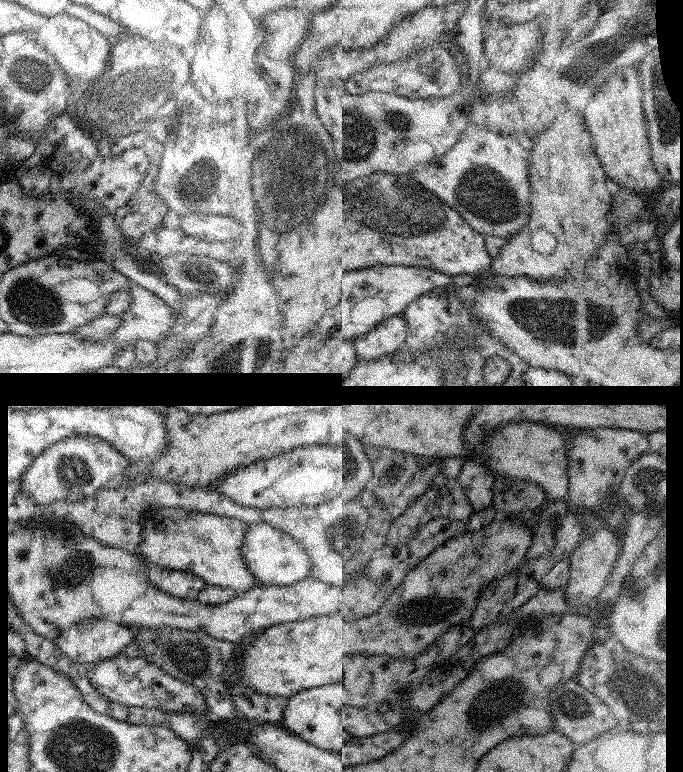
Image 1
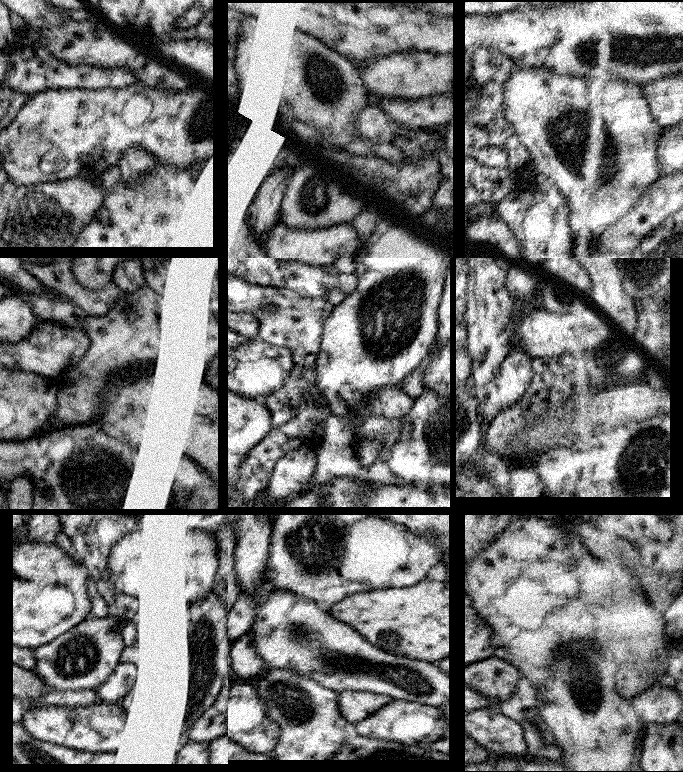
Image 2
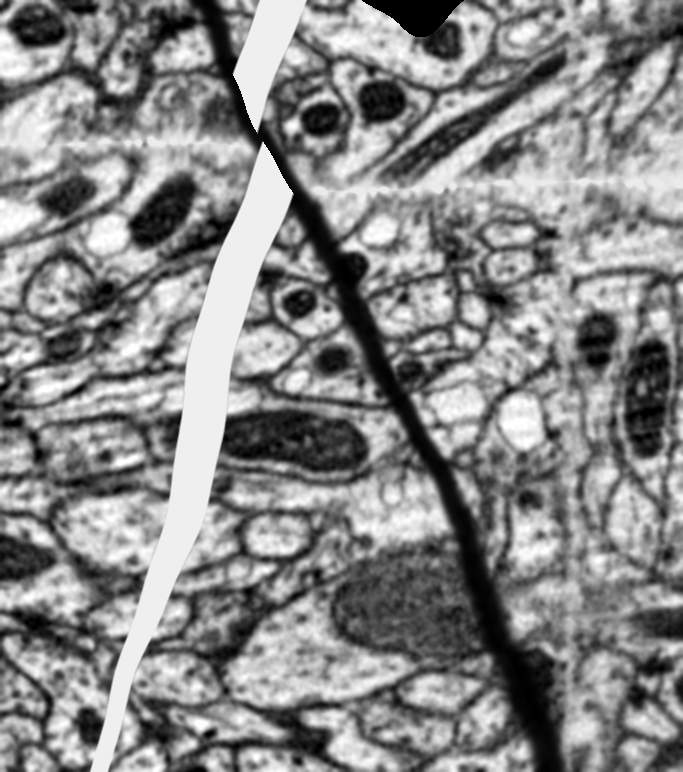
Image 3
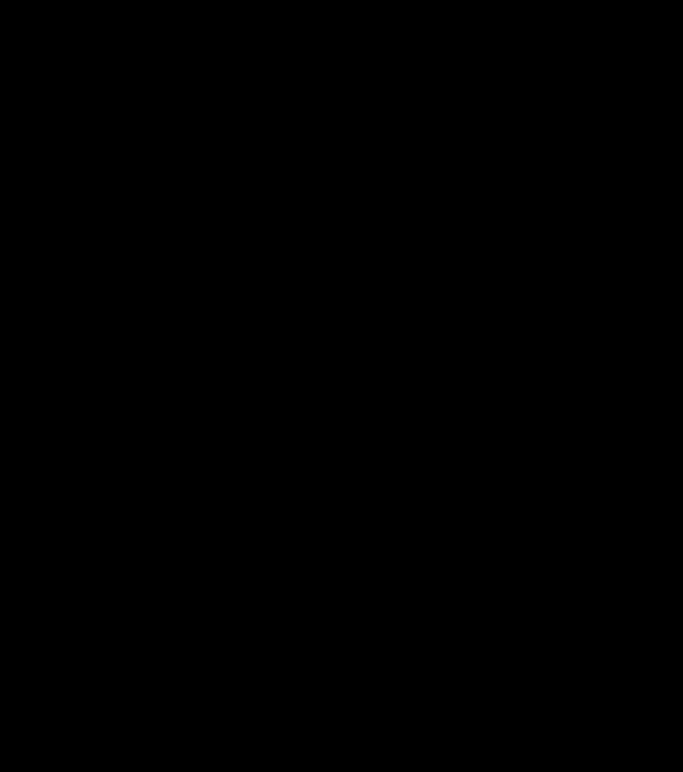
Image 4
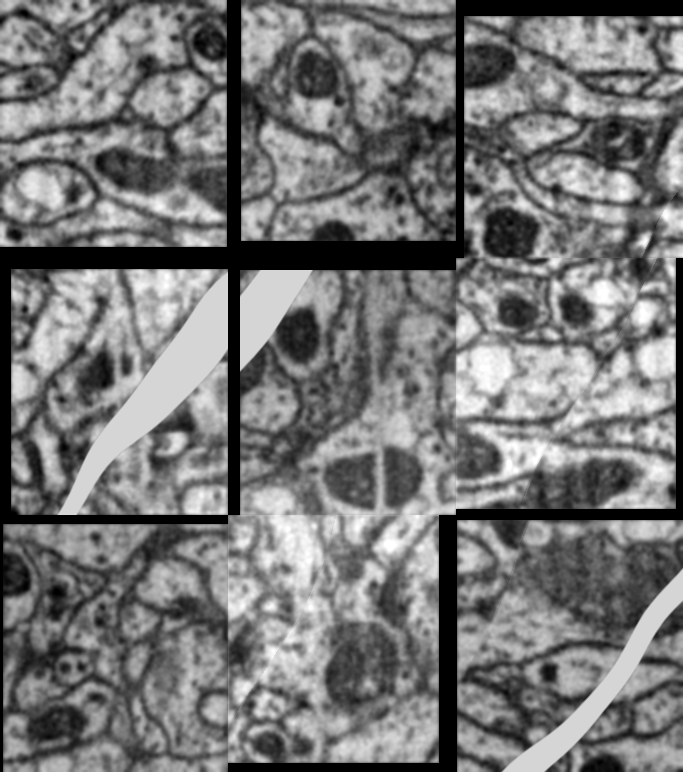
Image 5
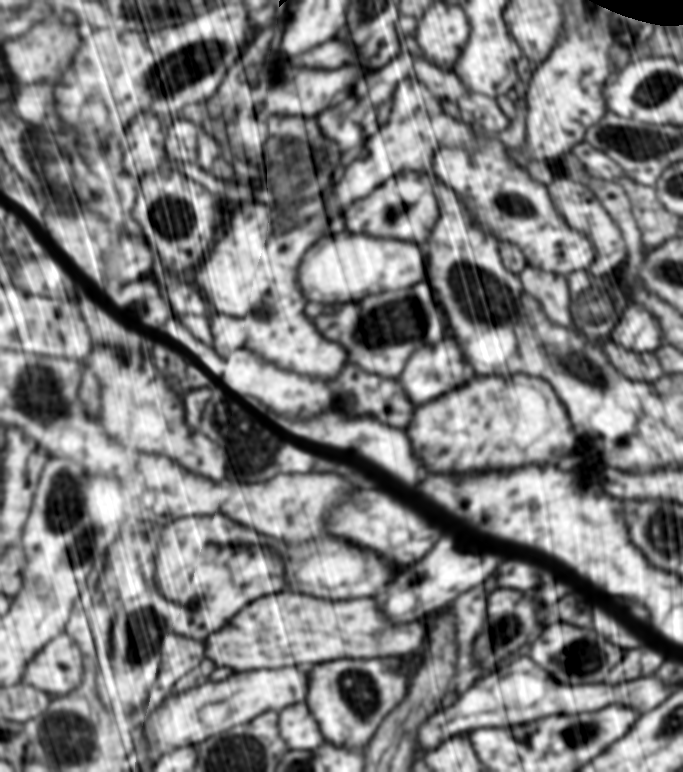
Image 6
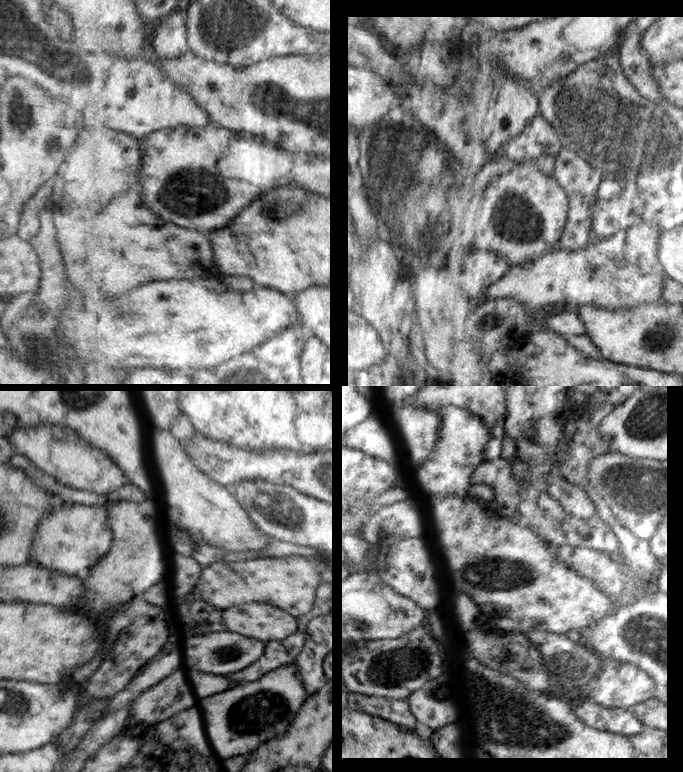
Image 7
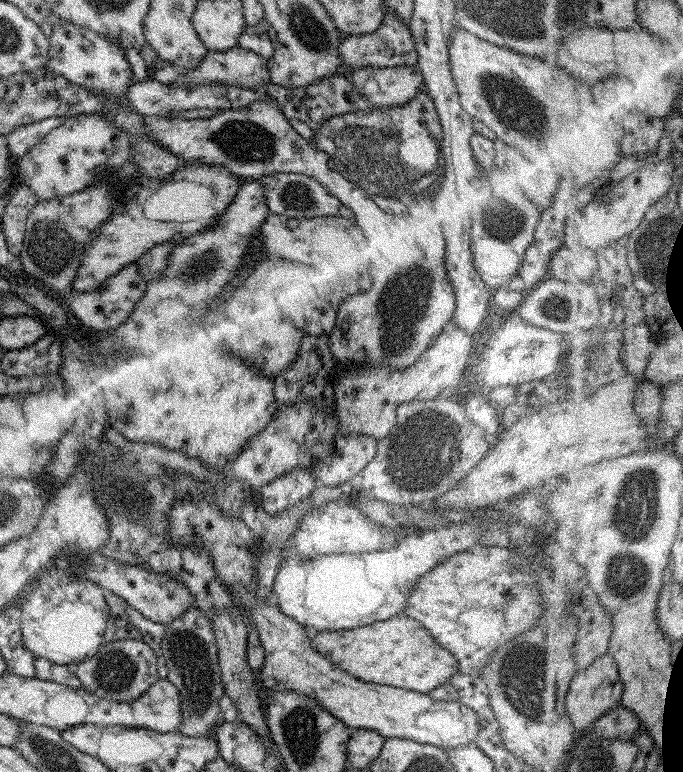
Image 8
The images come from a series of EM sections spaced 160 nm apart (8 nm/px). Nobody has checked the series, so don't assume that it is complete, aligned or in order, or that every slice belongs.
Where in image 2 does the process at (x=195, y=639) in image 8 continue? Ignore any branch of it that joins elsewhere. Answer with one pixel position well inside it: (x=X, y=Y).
(x=201, y=629)

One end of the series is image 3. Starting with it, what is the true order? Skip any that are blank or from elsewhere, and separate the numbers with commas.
3, 5, 1, 7, 6, 8, 2

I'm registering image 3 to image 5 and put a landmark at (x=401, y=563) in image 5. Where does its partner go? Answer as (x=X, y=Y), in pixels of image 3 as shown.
(x=656, y=93)

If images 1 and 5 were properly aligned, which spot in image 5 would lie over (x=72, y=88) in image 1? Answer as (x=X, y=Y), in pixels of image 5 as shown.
(x=370, y=89)

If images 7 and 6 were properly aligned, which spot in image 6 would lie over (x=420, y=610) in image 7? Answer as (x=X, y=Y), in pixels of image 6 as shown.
(x=407, y=251)

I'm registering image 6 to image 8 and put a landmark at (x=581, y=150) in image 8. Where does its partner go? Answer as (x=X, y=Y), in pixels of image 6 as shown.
(x=97, y=143)

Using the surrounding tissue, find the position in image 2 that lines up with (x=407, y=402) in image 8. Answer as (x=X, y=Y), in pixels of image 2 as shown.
(x=425, y=384)

